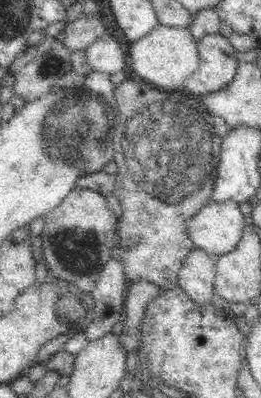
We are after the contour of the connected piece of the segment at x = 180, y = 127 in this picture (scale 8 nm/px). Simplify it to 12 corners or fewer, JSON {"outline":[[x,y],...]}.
{"outline":[[126,77],[113,193],[128,282],[177,286],[222,138],[184,88]]}

